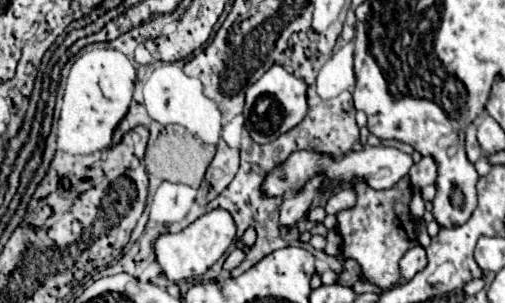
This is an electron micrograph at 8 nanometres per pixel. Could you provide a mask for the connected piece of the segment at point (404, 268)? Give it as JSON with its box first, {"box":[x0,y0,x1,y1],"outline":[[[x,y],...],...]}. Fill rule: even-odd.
{"box":[400,244,426,282],"outline":[[[416,244],[414,248],[410,248],[404,258],[400,260],[400,272],[402,272],[402,278],[404,282],[412,280],[420,270],[426,268],[426,252],[420,244]]]}

